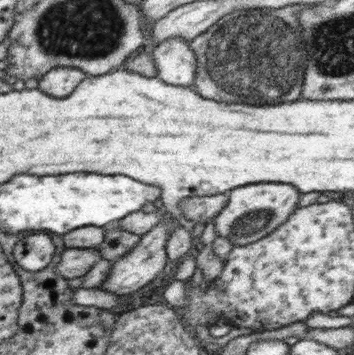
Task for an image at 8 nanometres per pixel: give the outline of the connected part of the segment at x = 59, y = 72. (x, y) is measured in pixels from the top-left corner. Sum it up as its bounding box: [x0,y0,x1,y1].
[38,67,88,98]

